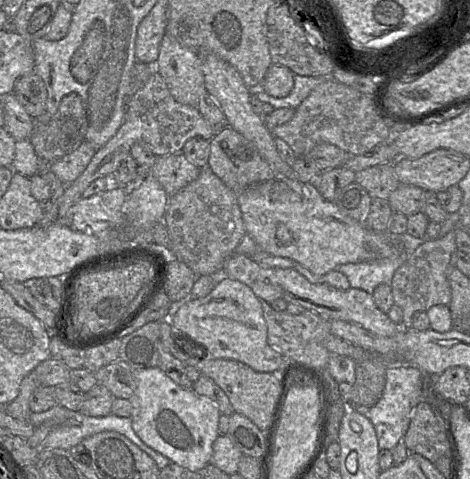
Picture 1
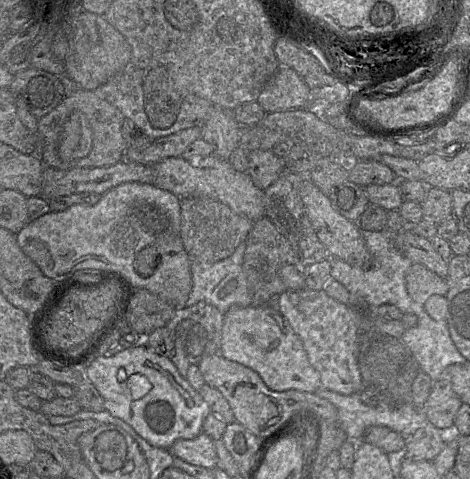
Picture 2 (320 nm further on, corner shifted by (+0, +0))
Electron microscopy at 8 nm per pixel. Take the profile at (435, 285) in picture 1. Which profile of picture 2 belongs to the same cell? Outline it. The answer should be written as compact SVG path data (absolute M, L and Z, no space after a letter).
M413 263L405 277L406 289L413 301L424 305L432 295L446 296L447 280L429 270L423 264Z

